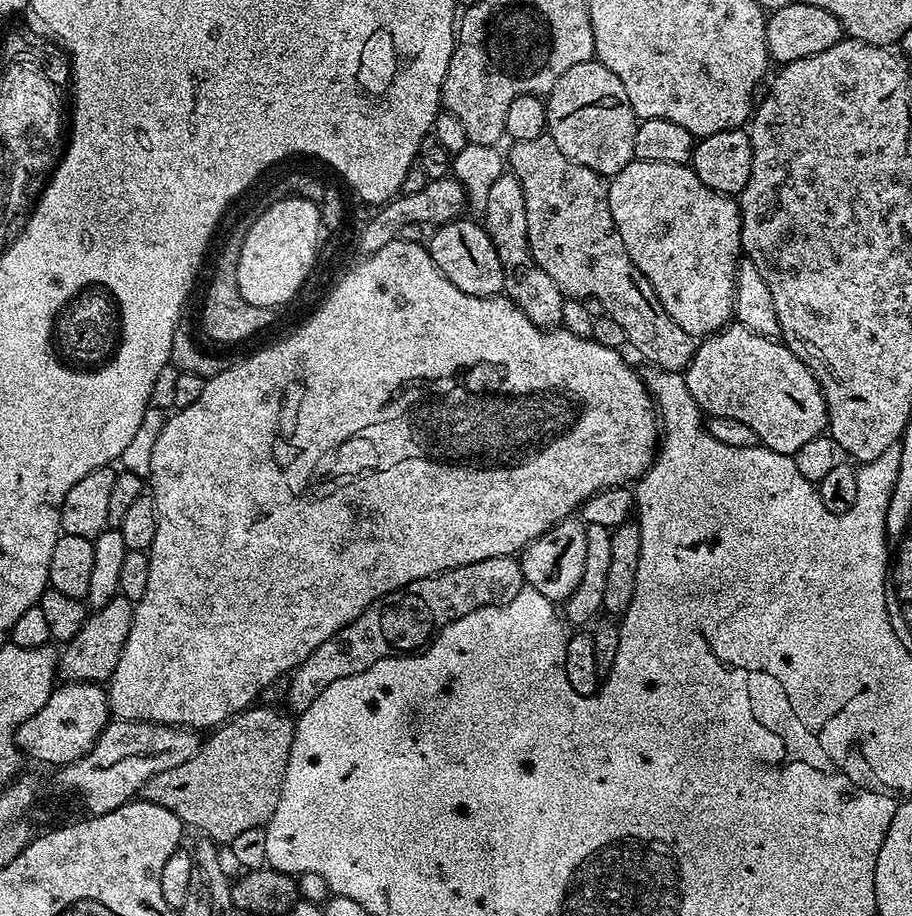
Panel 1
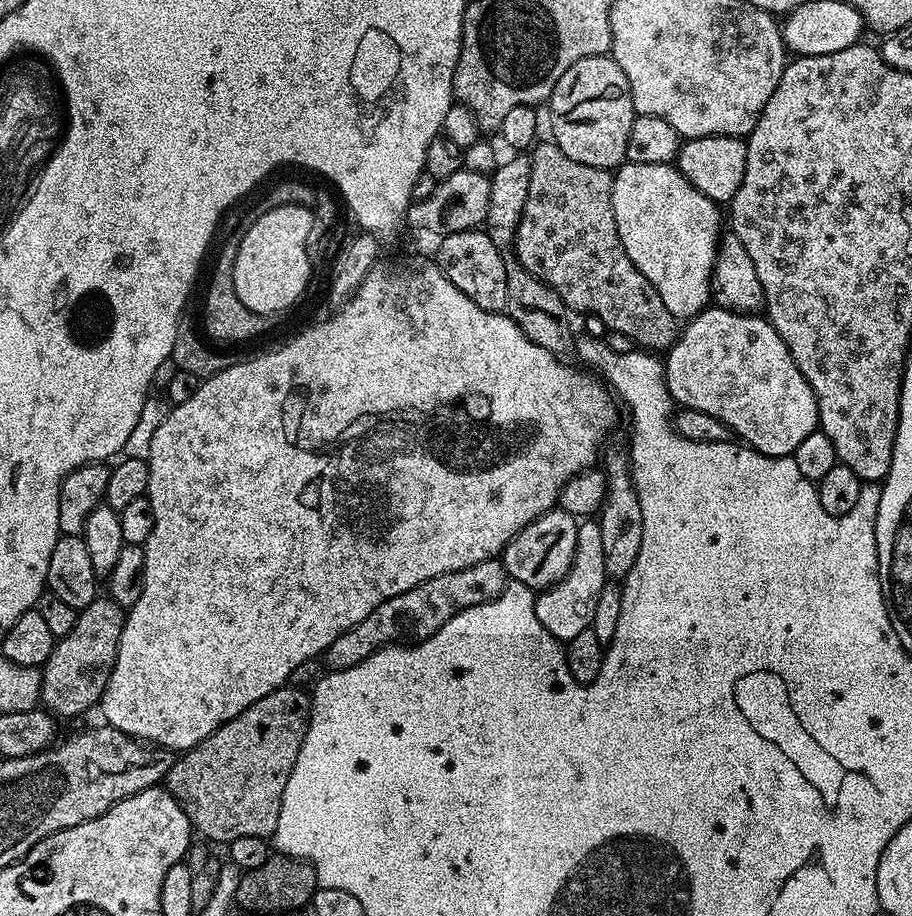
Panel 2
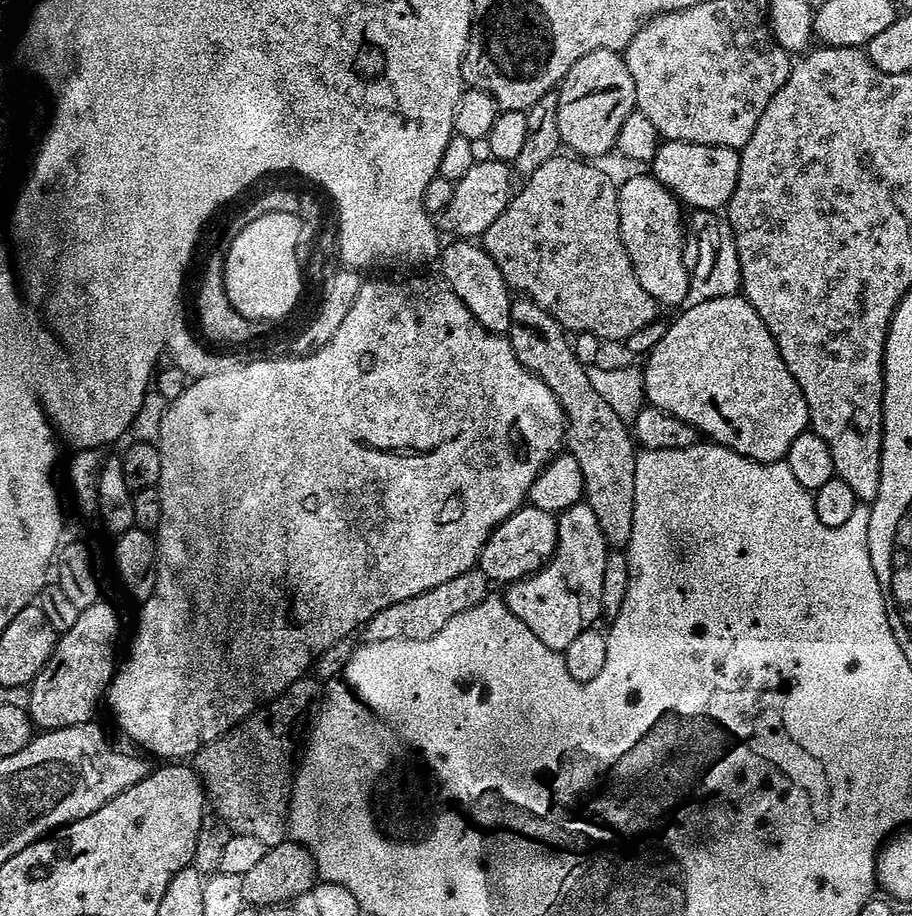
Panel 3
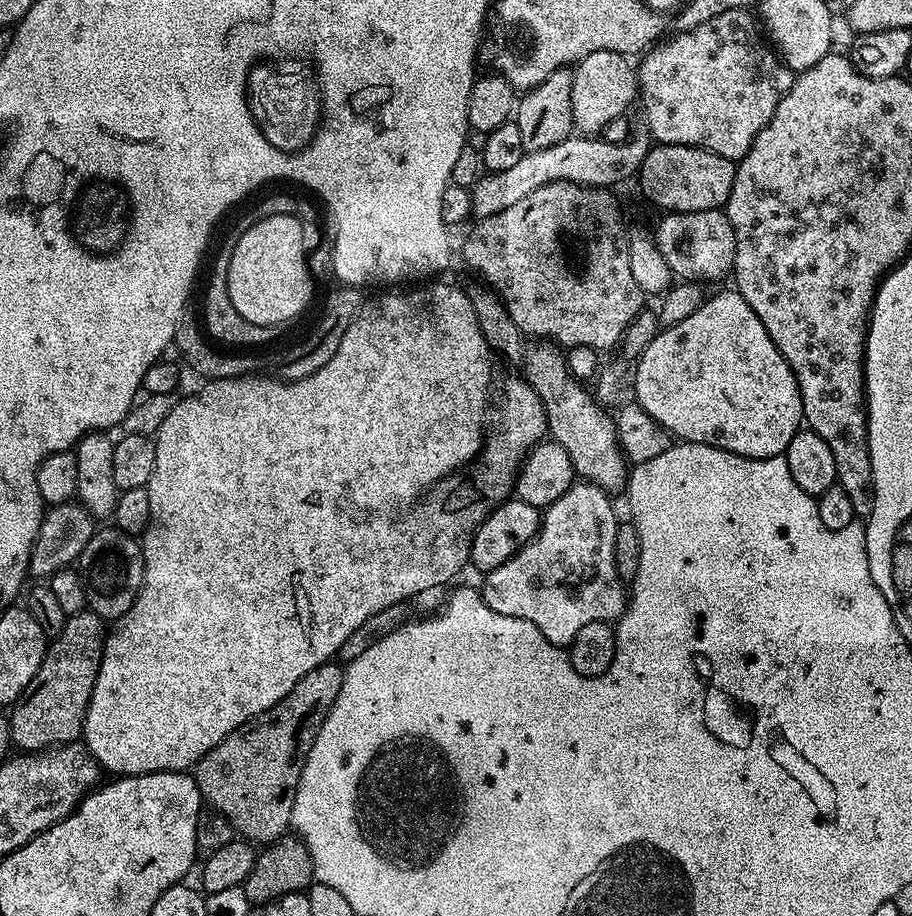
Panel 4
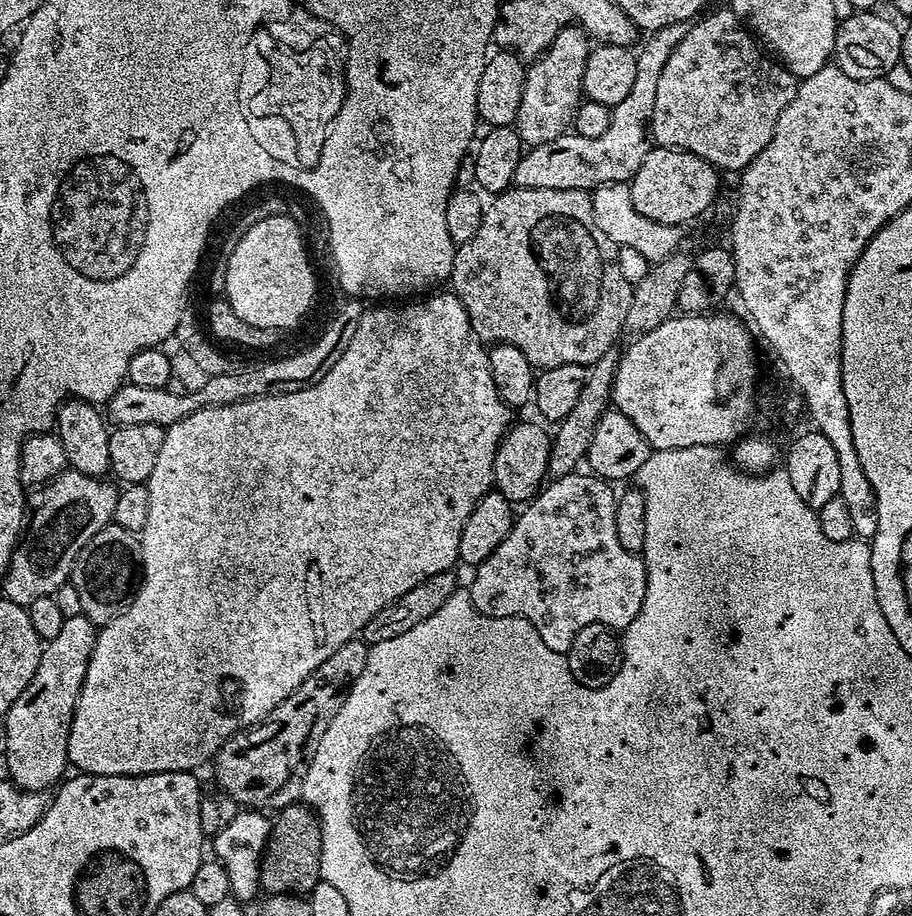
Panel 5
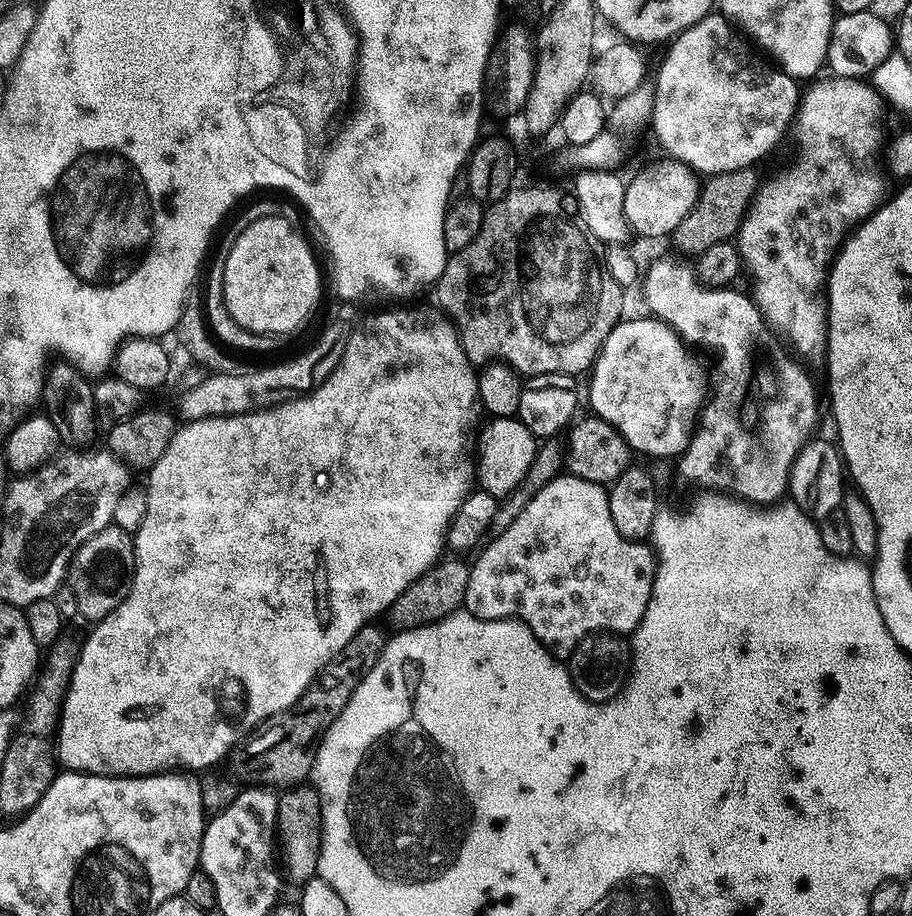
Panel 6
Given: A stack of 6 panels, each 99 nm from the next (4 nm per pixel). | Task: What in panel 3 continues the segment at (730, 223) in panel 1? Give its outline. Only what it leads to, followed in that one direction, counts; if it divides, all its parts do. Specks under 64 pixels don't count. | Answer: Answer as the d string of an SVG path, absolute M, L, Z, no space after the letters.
M651 174L632 176L625 184L619 185L620 237L634 266L634 274L638 282L642 282L642 290L646 290L646 294L650 294L650 298L654 298L660 306L683 305L690 296L686 267L686 224L682 216L680 220L680 211L680 201Z

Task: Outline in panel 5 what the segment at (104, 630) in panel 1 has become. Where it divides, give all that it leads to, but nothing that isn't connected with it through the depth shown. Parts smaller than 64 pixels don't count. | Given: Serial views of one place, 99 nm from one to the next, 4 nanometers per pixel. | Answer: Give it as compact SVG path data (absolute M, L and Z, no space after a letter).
M82 614L65 616L62 622L62 631L54 638L47 640L41 647L38 670L34 670L34 678L30 678L26 690L22 690L22 694L18 694L14 706L10 706L10 710L2 717L4 760L8 763L9 772L7 775L16 787L23 788L25 792L44 792L48 790L48 787L51 789L65 775L65 773L63 774L64 767L66 769L69 767L70 726L74 718L76 703L80 700L82 682L86 678L86 666L90 666L90 654L94 654L97 631L97 625L92 624L90 618L86 618Z

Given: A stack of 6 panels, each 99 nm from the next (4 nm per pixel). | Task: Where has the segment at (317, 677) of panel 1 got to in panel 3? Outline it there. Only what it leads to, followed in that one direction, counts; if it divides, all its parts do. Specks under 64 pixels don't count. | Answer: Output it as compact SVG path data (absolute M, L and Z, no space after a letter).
M479 567L471 568L458 574L457 577L450 578L449 581L442 582L433 588L420 594L414 594L410 597L404 597L378 610L378 614L371 616L363 629L365 641L385 640L386 638L426 638L438 634L442 626L451 616L457 616L459 612L466 611L467 608L473 608L489 599L490 581L488 575Z

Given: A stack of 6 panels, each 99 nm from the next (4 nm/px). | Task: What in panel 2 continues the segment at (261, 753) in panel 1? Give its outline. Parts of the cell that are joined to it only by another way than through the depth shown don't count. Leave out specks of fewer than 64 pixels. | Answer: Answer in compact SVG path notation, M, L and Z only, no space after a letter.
M303 687L276 688L266 694L266 698L258 698L258 702L246 706L242 714L214 730L214 734L173 759L172 769L166 777L167 790L178 806L182 806L193 829L205 836L201 836L205 841L217 840L221 846L227 846L234 838L275 837L278 814L282 810L282 794L286 790L286 782L290 782L311 717L312 698Z

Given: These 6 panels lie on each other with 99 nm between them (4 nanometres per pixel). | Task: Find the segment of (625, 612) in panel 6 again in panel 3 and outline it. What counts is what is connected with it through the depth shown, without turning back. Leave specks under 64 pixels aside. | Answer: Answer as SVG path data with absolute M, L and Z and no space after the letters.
M581 502L564 509L559 513L556 529L556 549L548 557L546 563L535 572L515 581L506 595L506 603L510 611L522 622L526 622L534 630L546 646L563 650L574 642L574 638L583 628L593 627L597 623L596 615L601 615L600 599L602 598L602 578L606 578L606 558L610 551L608 539L602 534L602 526L598 514L587 504Z

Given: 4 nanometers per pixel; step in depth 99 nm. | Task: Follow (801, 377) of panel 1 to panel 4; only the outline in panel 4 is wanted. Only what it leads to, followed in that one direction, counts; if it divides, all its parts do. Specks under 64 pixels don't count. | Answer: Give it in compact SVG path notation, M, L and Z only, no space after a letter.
M729 290L729 292L720 292L717 296L709 295L701 307L688 318L683 319L677 325L657 331L656 337L648 343L644 353L635 361L634 376L635 372L635 403L640 404L642 410L646 410L646 414L650 414L650 418L654 418L654 422L662 425L677 441L689 444L709 444L715 448L733 452L736 456L745 456L751 460L765 460L771 456L784 456L787 447L790 446L790 440L802 428L804 407L798 390L798 382L794 378L786 358L782 358L778 346L774 346L774 338L770 338L770 334L766 334L766 326L762 326L762 318L758 318L758 314L754 314L754 310L750 310L750 302L746 302L746 298L742 298L742 294L738 291Z

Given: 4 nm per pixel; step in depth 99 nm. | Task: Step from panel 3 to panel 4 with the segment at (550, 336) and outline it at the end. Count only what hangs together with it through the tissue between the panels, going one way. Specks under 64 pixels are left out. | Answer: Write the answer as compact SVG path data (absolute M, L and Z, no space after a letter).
M551 342L533 344L536 345L525 351L522 376L534 389L540 407L544 409L547 435L570 454L577 477L596 484L609 494L616 494L619 488L621 491L627 485L630 465L620 451L615 419L607 416L595 395L589 389L587 392L584 389L587 387L570 374L565 353L557 345Z

